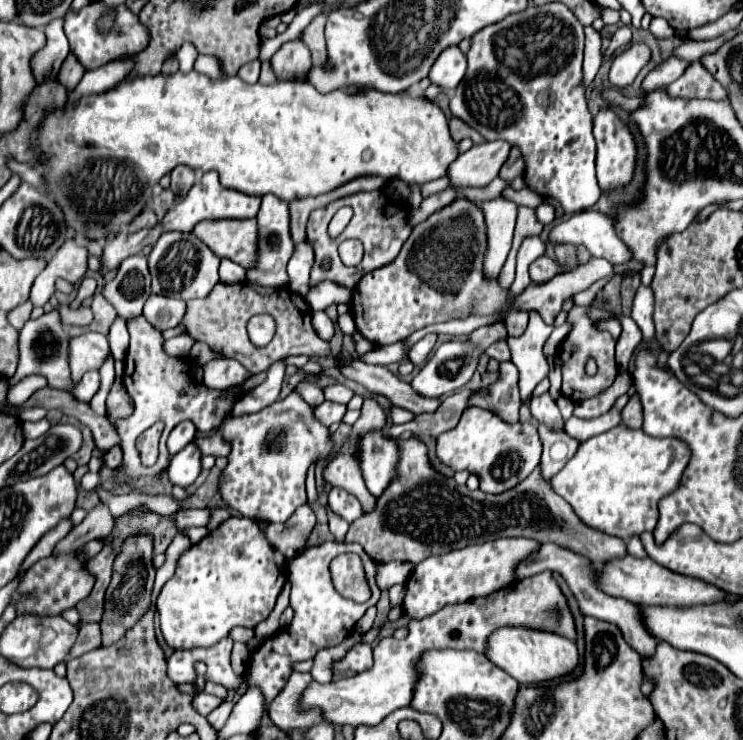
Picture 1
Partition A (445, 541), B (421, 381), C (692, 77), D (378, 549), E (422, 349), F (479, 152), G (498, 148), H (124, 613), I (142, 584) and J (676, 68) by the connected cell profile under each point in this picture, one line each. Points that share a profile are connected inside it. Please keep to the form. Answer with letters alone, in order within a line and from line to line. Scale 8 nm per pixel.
A D
B
C
E
F G
H I
J

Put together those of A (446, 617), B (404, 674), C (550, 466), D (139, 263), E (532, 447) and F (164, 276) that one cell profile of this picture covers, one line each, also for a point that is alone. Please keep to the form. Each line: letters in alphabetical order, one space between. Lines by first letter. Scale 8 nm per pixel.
A B
C
D
E
F

